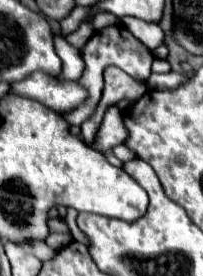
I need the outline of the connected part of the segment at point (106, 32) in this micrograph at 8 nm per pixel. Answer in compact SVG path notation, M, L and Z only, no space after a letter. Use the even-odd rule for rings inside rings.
M109 25L105 29L99 29L91 35L91 39L85 43L85 47L81 49L81 57L85 61L85 71L79 79L79 85L87 91L85 101L81 103L79 109L71 109L69 113L61 115L69 125L81 125L95 109L99 97L101 97L101 89L103 89L103 71L107 65L115 65L119 69L123 69L127 75L131 75L137 81L145 81L151 75L151 63L153 63L153 55L151 51L133 35L129 33L123 25Z

